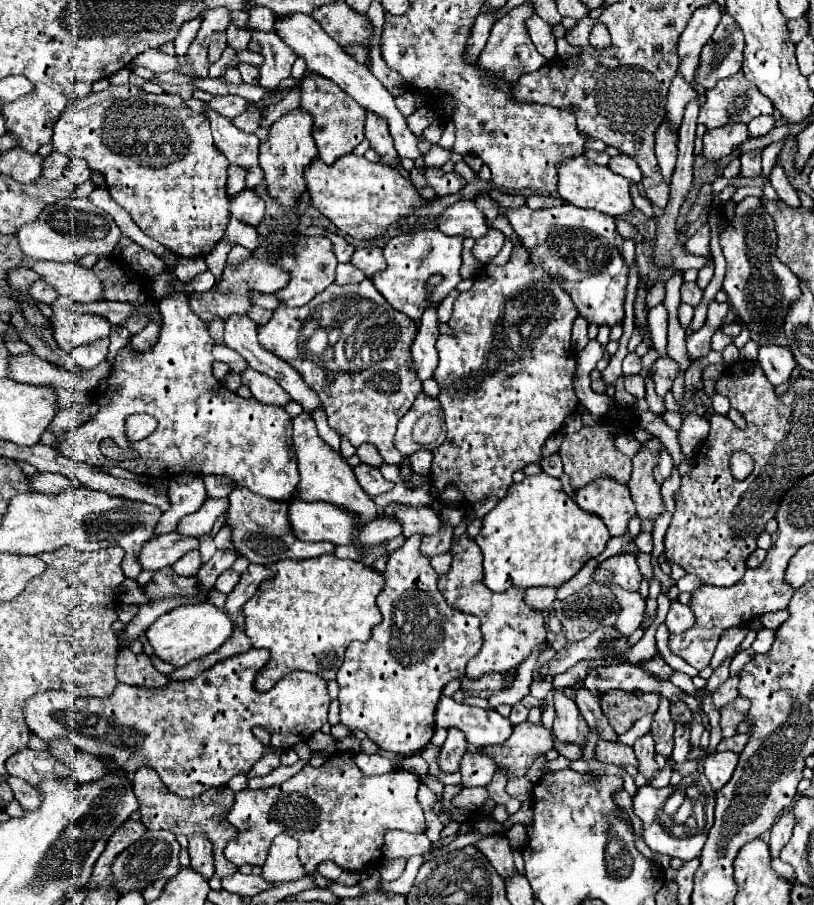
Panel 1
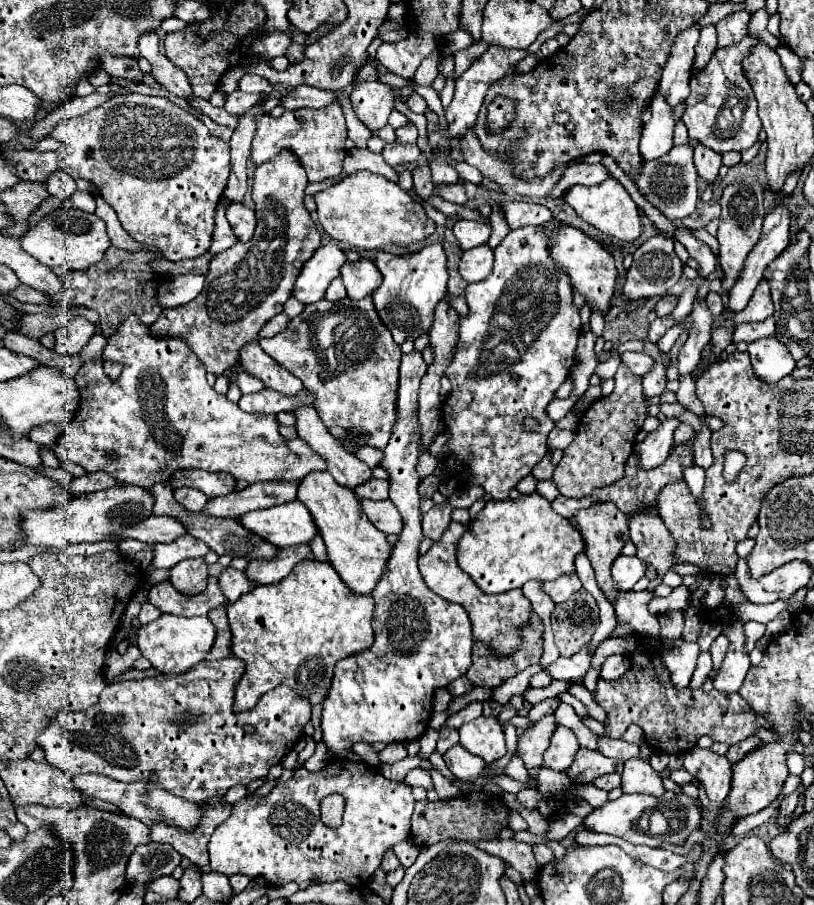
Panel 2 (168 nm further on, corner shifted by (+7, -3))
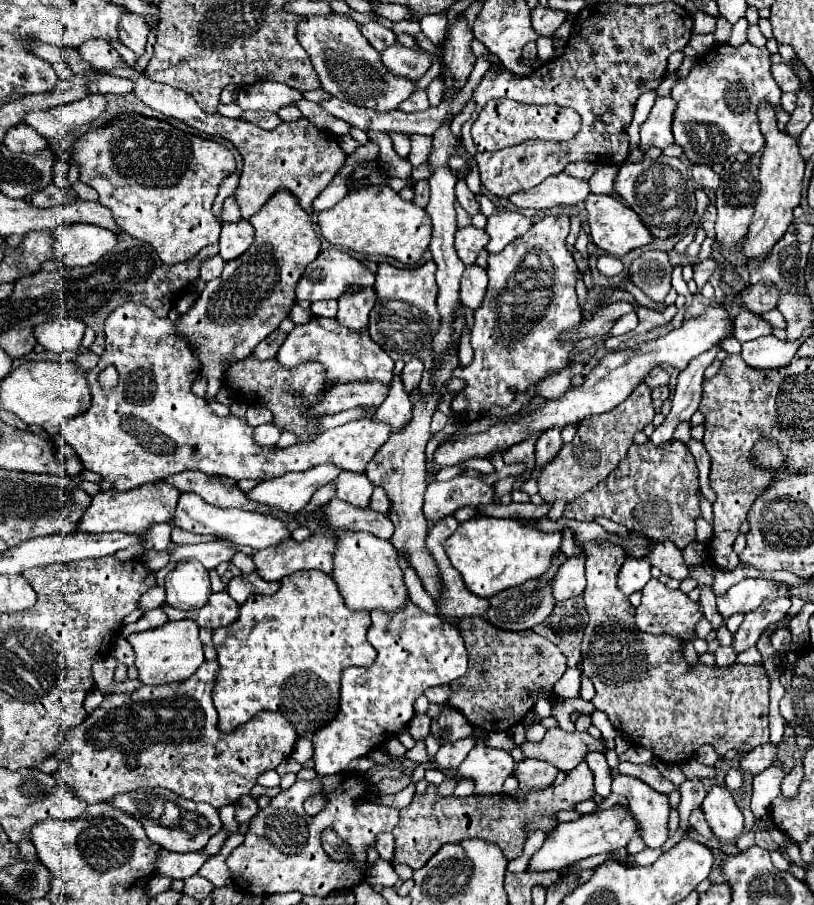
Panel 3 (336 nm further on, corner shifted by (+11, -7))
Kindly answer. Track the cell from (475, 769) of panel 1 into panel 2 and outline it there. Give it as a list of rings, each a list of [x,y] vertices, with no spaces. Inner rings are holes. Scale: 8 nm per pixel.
[[[461,744],[453,746],[451,750],[447,750],[447,754],[443,758],[445,758],[445,764],[449,766],[449,770],[459,780],[465,780],[465,782],[477,780],[485,770],[485,762],[481,762],[479,756],[475,756],[469,750],[465,750]]]

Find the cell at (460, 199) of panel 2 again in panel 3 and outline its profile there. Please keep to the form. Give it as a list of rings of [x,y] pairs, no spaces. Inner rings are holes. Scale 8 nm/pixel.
[[[463,180],[457,182],[457,186],[455,186],[455,194],[457,194],[457,200],[461,202],[461,206],[463,206],[471,216],[479,212],[479,202],[477,202],[475,194],[467,188],[467,184],[465,184]]]

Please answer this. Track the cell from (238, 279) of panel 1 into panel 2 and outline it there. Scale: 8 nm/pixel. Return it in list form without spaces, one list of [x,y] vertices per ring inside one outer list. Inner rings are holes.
[[[283,150],[283,154],[277,154],[275,158],[271,158],[271,162],[263,162],[263,166],[257,166],[255,182],[253,182],[253,200],[257,204],[255,208],[257,228],[251,242],[231,246],[229,250],[217,254],[209,266],[203,292],[189,304],[177,308],[165,308],[163,314],[149,326],[151,334],[155,334],[155,338],[165,338],[165,336],[185,338],[191,350],[203,362],[205,370],[213,374],[225,374],[235,362],[239,362],[239,348],[245,342],[255,340],[263,324],[283,310],[285,300],[293,292],[297,274],[301,272],[303,264],[311,258],[311,254],[319,248],[321,236],[309,212],[303,206],[305,186],[307,186],[305,170],[299,166],[299,160],[295,158],[295,154],[291,154],[291,150]]]

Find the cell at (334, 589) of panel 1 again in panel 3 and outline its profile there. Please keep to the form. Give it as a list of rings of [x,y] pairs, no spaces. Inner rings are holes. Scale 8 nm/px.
[[[309,570],[309,572],[297,572],[291,578],[283,578],[281,580],[281,590],[273,596],[251,596],[243,606],[241,606],[241,616],[235,624],[231,626],[223,626],[219,630],[213,632],[213,644],[215,650],[219,652],[219,672],[215,678],[215,686],[213,686],[213,704],[219,712],[219,722],[217,728],[225,734],[233,732],[237,726],[249,722],[257,712],[261,710],[273,710],[273,712],[281,712],[291,720],[291,726],[295,726],[297,734],[305,734],[305,732],[317,732],[321,730],[321,726],[329,724],[331,720],[335,720],[337,712],[339,712],[339,686],[341,686],[341,672],[349,666],[371,666],[375,662],[375,648],[369,644],[367,640],[367,630],[371,626],[371,618],[367,612],[351,612],[345,602],[343,596],[337,590],[337,584],[333,582],[331,576],[317,572],[317,570]]]

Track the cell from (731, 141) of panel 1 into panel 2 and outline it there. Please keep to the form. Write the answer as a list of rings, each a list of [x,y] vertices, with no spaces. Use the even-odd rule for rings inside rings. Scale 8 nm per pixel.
[[[695,146],[695,168],[697,168],[697,174],[701,178],[705,178],[707,182],[713,182],[719,174],[719,168],[723,166],[721,162],[721,154],[707,148],[707,146]]]

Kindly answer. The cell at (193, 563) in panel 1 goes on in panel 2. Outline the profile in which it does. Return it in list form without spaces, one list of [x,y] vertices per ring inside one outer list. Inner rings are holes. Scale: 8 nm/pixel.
[[[191,558],[171,568],[171,584],[181,594],[199,594],[207,586],[207,564],[203,558]]]

